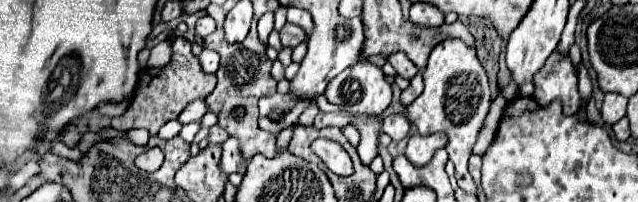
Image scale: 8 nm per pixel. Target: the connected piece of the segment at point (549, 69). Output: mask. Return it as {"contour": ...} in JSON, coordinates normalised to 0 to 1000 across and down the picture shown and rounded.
{"contour":[[[875,248],[865,257],[850,356],[840,356],[834,406],[840,426],[834,485],[846,525],[859,525],[868,485],[878,485],[887,574],[897,574],[912,535],[912,485],[906,465],[903,337],[890,267],[884,277]]]}

